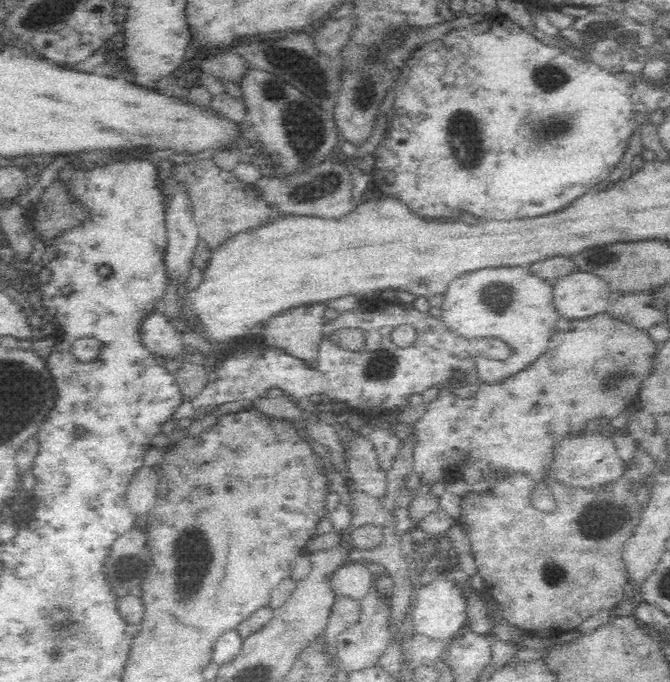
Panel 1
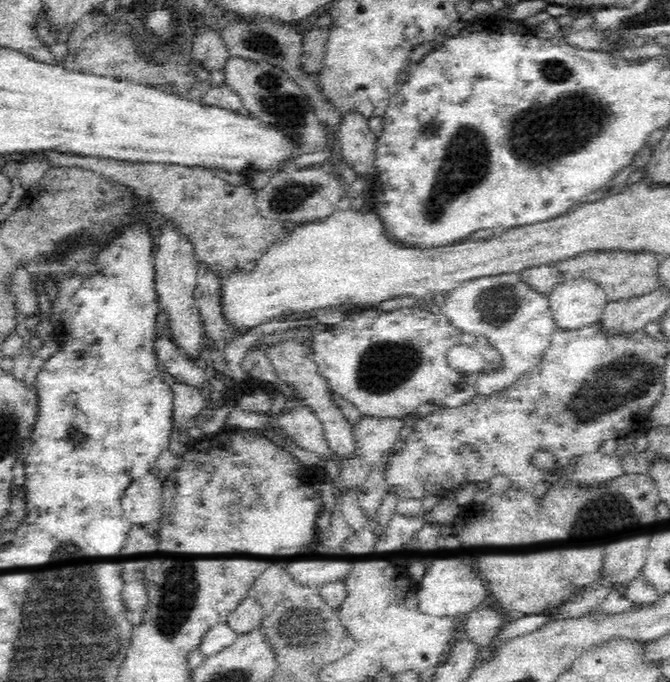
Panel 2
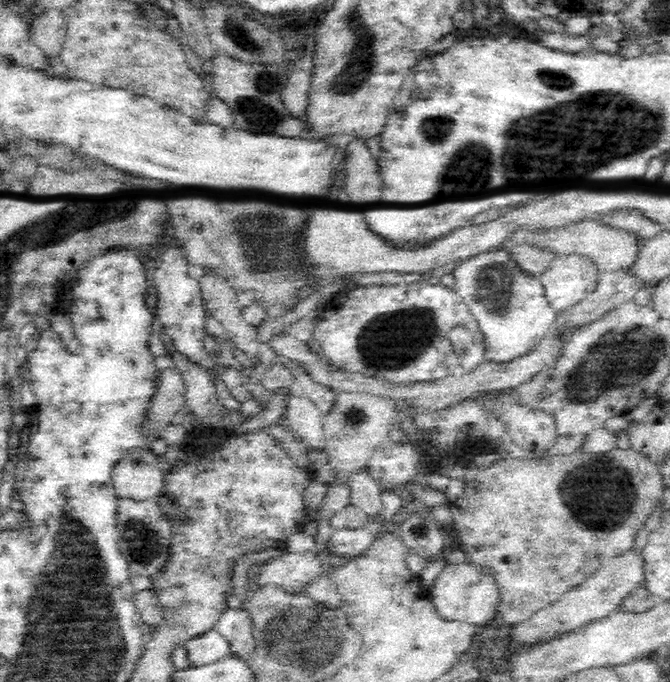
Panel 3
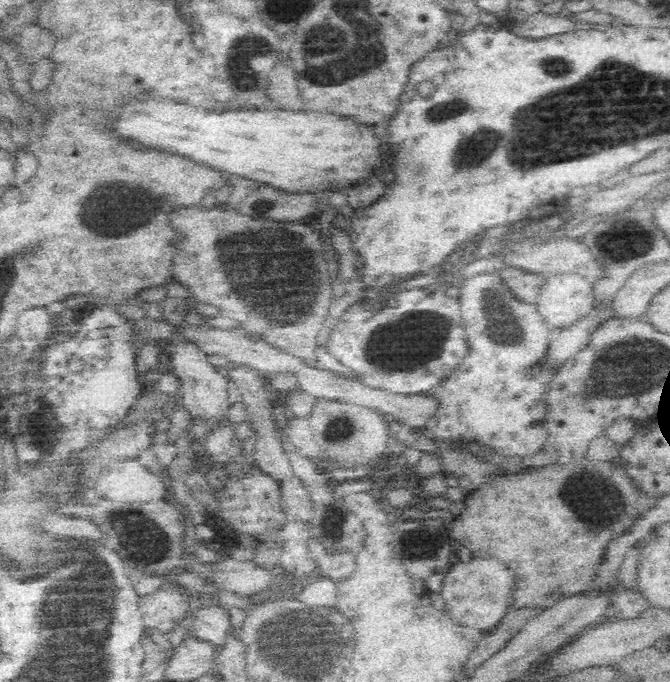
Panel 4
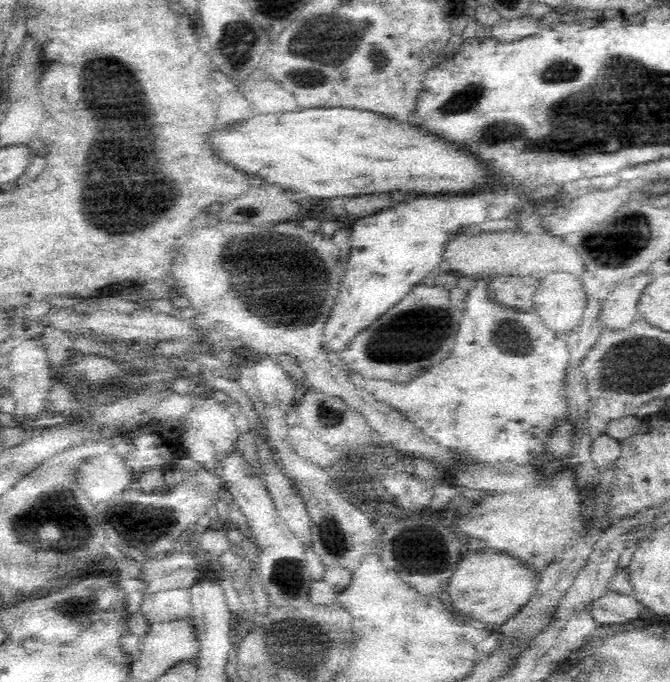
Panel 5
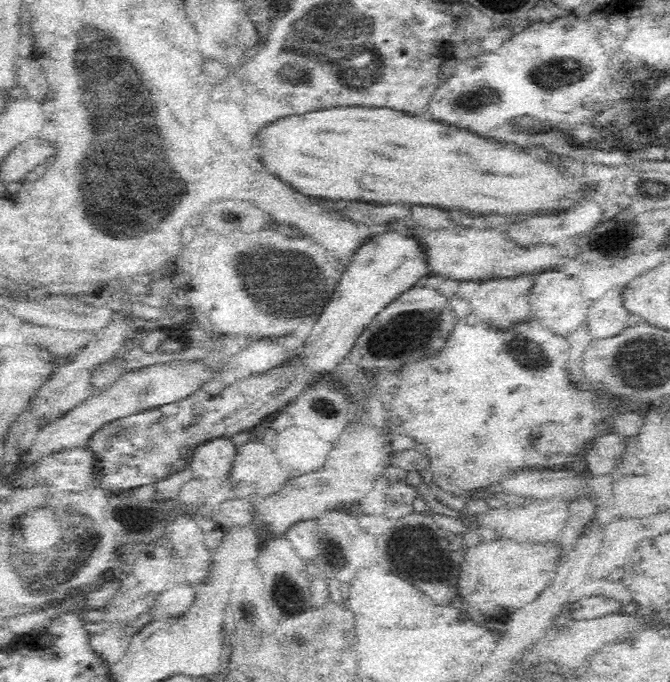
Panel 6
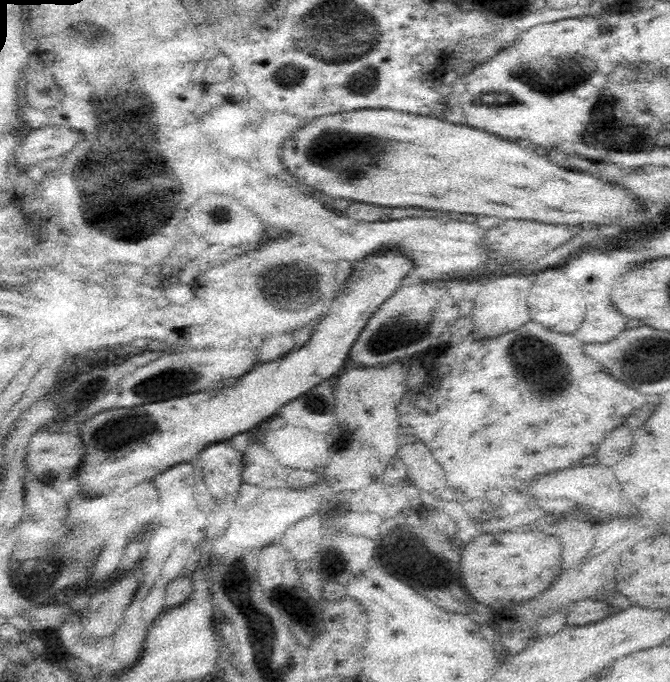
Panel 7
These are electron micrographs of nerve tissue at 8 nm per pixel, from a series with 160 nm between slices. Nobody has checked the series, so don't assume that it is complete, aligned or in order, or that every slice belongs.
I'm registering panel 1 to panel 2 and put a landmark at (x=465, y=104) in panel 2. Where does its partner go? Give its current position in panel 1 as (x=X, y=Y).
(x=465, y=101)

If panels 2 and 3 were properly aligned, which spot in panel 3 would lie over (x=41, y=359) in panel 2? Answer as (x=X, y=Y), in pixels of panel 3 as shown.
(x=40, y=339)

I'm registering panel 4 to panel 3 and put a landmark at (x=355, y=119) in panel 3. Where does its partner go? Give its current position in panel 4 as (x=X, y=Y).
(x=355, y=104)

